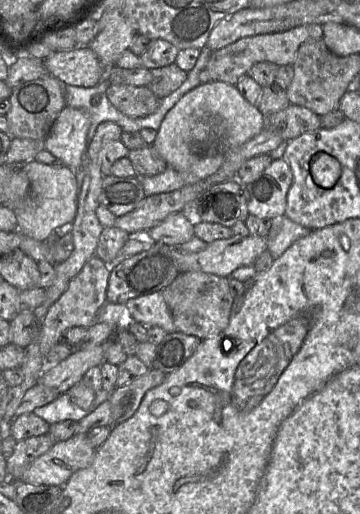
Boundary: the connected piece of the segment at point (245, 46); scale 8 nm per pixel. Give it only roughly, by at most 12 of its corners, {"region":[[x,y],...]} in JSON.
{"region":[[322,25],[241,38],[213,51],[212,81],[235,86],[255,63],[292,65]]}

